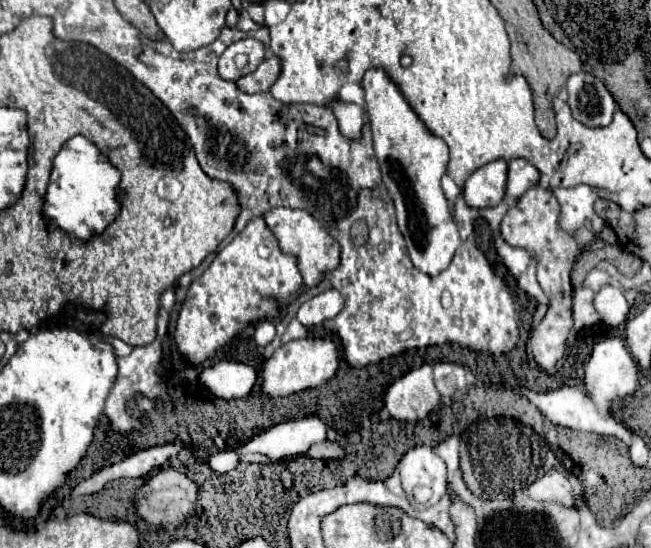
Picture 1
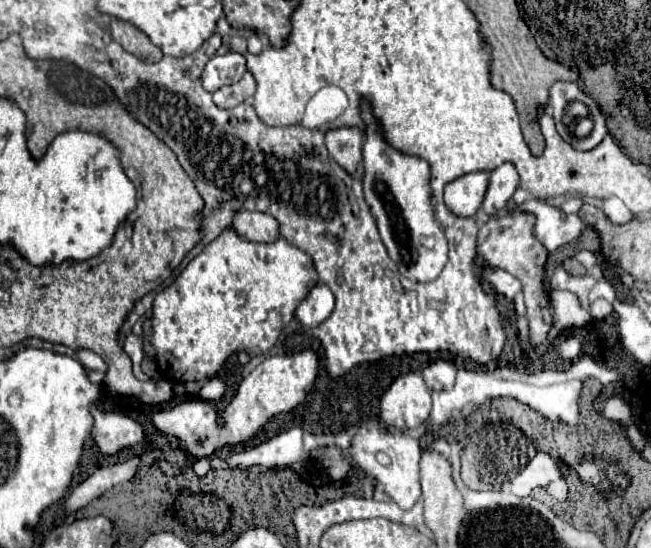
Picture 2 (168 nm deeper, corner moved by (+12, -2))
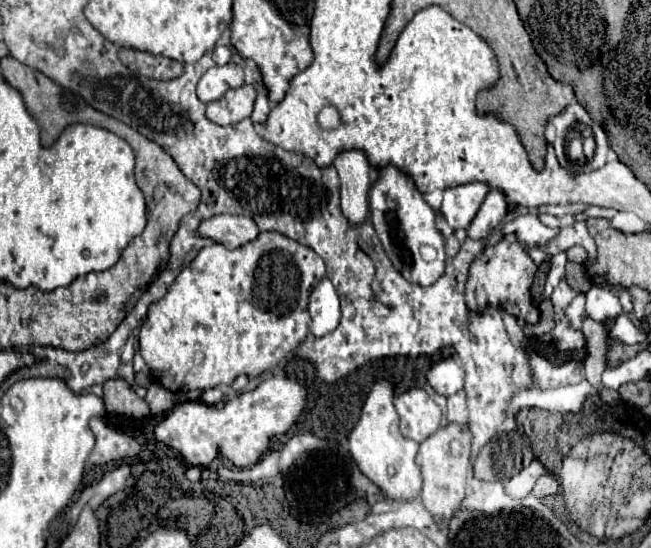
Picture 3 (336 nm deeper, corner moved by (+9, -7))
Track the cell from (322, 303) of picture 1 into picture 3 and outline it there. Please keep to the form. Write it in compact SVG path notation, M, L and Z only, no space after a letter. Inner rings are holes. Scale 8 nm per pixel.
M323 277L319 285L311 291L307 309L311 315L311 333L315 337L323 337L339 325L339 317L341 317L339 297L333 283L327 277Z

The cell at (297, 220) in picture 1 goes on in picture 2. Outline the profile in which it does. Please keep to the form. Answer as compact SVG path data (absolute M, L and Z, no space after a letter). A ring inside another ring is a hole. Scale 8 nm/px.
M238 212L232 228L252 242L276 242L276 238L280 238L280 224L276 218L264 212Z

